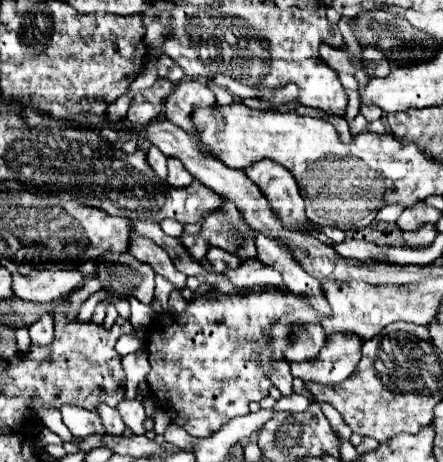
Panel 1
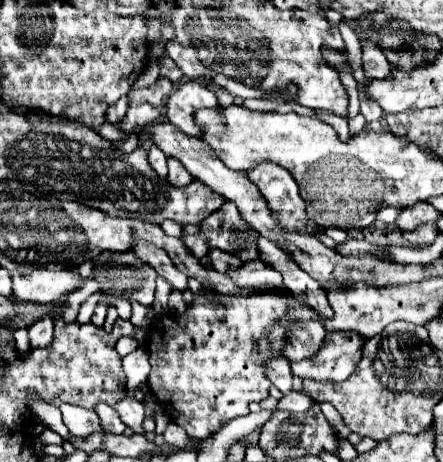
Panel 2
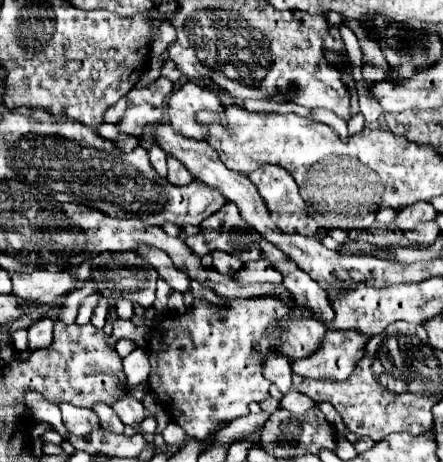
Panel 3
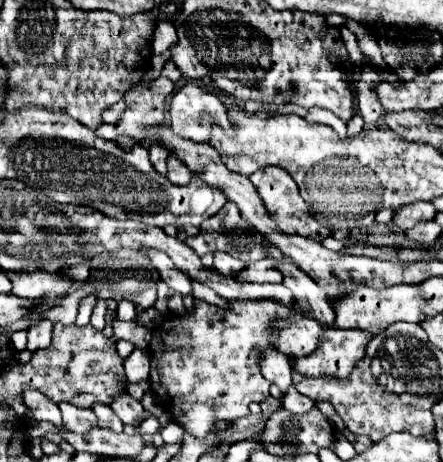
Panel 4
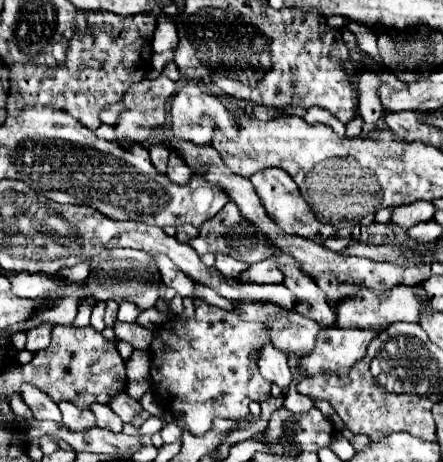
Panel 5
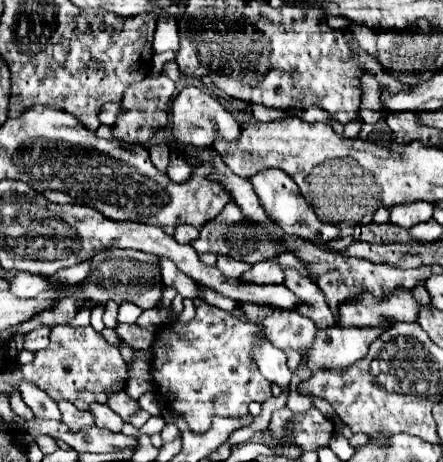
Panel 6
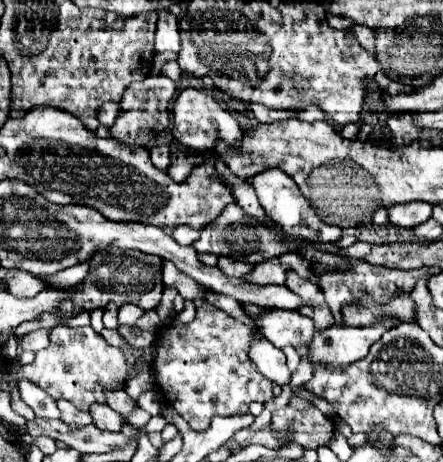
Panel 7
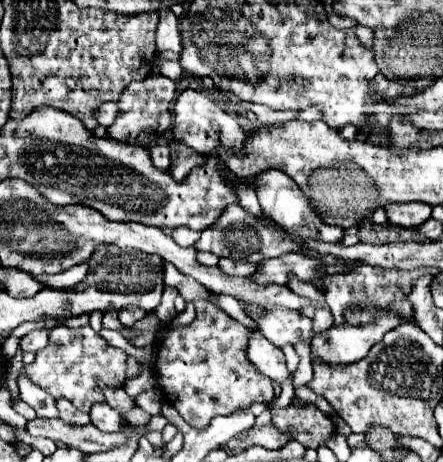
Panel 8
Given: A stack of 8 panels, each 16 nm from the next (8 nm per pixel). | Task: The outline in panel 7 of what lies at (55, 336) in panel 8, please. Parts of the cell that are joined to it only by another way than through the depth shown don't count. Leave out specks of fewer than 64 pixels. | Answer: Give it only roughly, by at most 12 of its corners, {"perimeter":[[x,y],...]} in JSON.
{"perimeter":[[58,325],[16,374],[88,412],[124,388],[124,352]]}

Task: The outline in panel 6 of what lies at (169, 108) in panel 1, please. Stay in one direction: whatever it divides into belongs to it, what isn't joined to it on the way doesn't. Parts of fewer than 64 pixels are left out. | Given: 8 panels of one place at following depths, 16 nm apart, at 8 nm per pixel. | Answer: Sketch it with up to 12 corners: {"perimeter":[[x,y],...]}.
{"perimeter":[[196,86],[172,102],[172,134],[212,148],[216,132],[240,136],[240,116]]}

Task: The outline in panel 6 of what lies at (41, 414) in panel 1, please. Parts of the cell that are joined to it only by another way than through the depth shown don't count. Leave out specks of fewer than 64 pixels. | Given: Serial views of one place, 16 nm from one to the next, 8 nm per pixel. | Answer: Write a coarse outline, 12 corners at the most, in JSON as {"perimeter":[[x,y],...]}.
{"perimeter":[[20,382],[36,418],[60,420],[56,402],[38,386]]}

